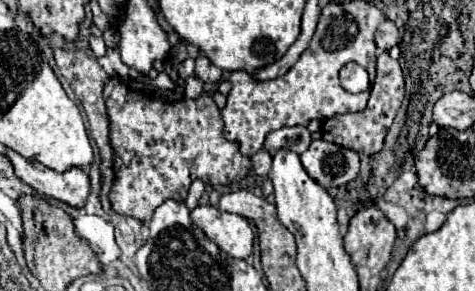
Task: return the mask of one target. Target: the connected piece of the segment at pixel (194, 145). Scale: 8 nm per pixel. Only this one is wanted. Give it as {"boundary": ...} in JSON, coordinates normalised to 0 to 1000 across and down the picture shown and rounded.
{"boundary":[[[248,265],[219,285],[219,347],[232,416],[232,491],[240,519],[240,622],[232,704],[244,732],[312,766],[324,718],[349,684],[392,691],[408,615],[438,636],[484,636],[509,622],[531,560],[488,485],[467,471],[467,409],[451,340],[425,320],[417,340],[341,347],[312,313],[261,292]]]}

